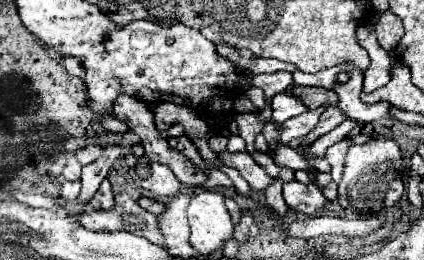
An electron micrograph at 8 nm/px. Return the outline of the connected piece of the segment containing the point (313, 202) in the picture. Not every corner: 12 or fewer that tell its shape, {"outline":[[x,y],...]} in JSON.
{"outline":[[289,182],[283,198],[293,210],[319,216],[331,204],[315,184]]}

